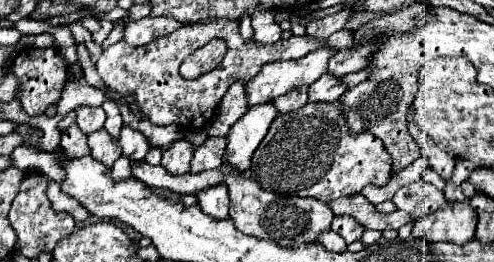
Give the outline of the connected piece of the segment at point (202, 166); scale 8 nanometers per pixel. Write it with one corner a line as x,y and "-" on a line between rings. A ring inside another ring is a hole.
210,138
208,142
204,142
194,152
194,158
190,162
190,174
220,168
222,158
224,158
224,150
226,150
226,140
224,138

